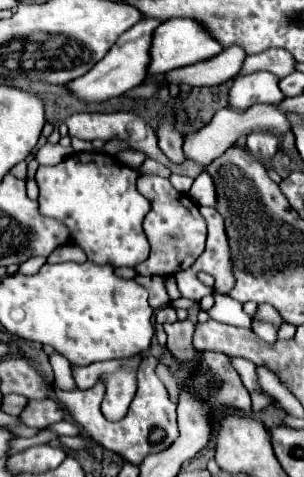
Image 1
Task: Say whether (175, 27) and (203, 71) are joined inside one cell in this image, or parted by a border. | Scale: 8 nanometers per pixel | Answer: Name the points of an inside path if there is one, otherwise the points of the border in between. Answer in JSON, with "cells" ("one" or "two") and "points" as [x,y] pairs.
{"cells":"two","points":[[158,79],[176,68],[208,61],[208,58],[216,57],[220,52],[223,52],[223,49]]}

